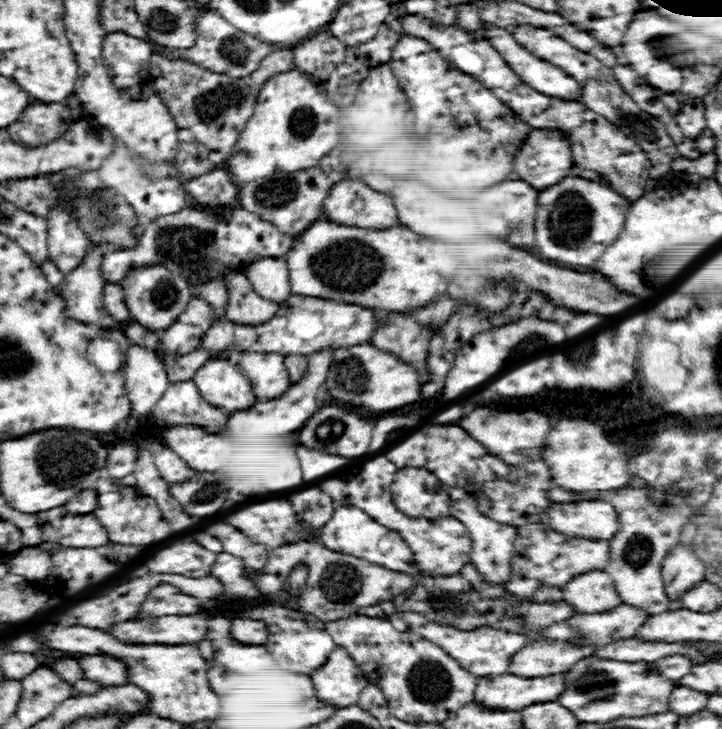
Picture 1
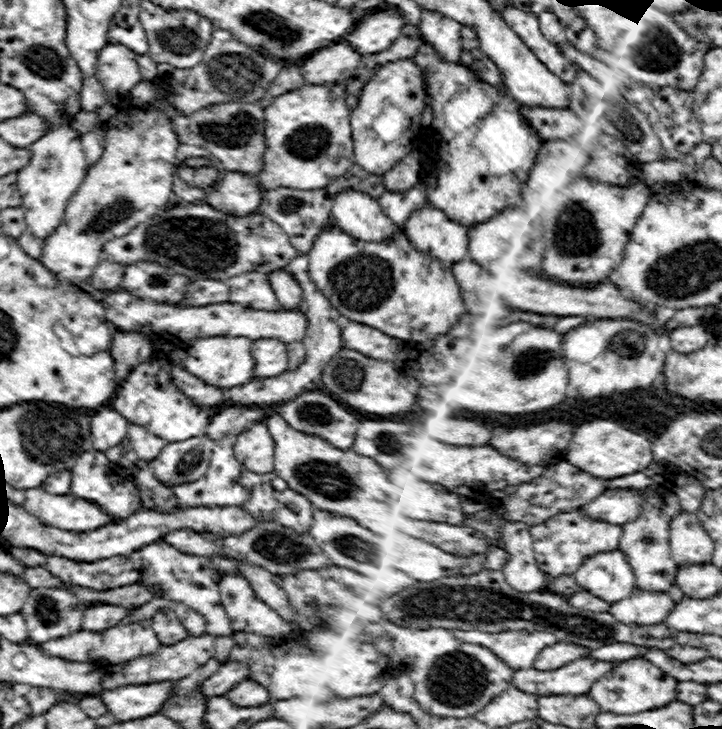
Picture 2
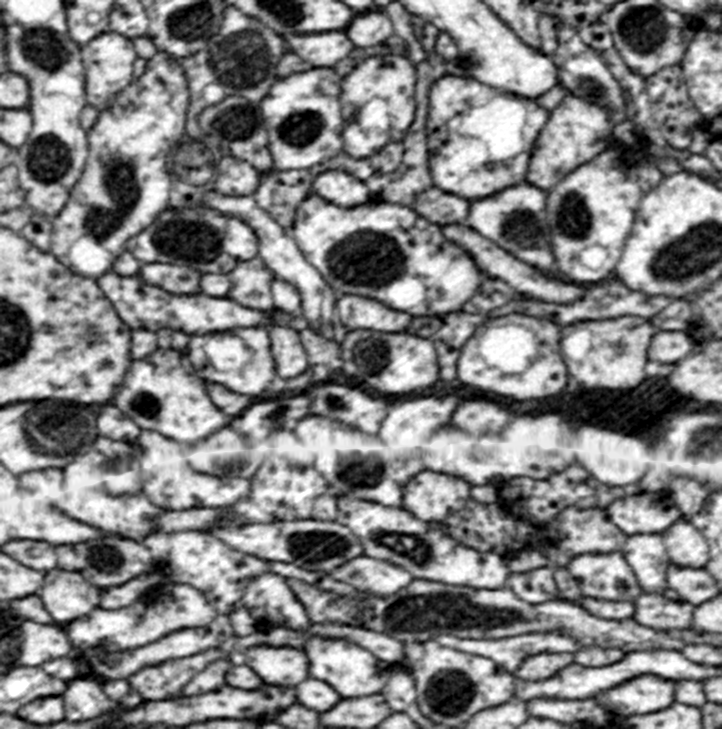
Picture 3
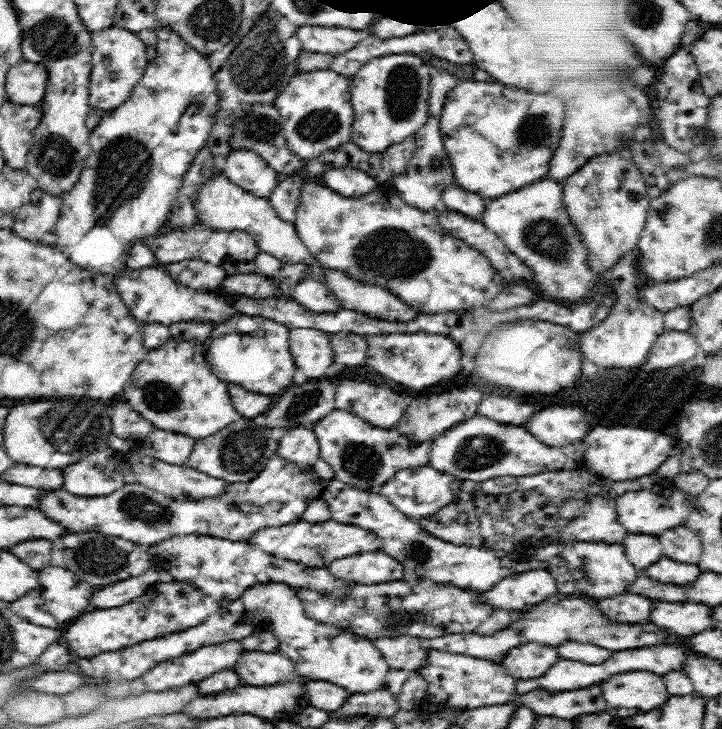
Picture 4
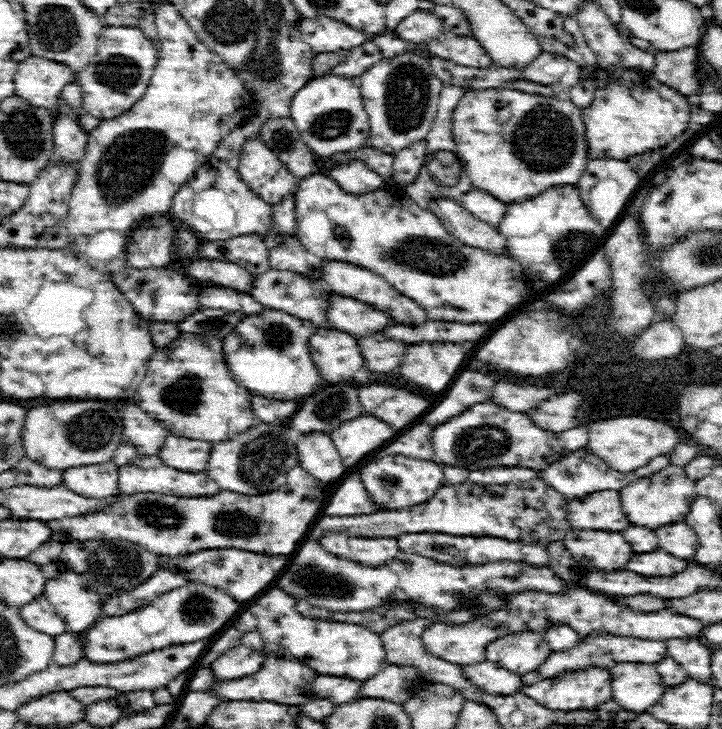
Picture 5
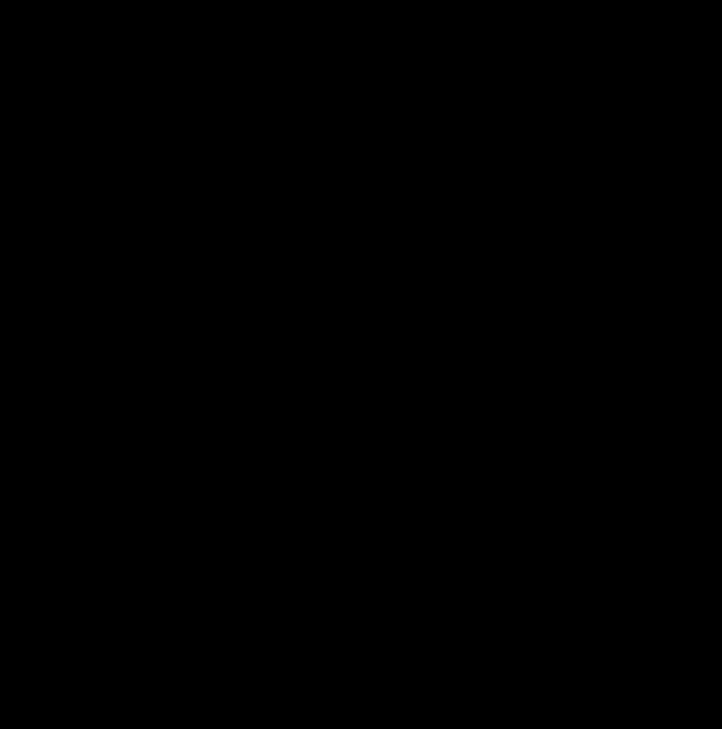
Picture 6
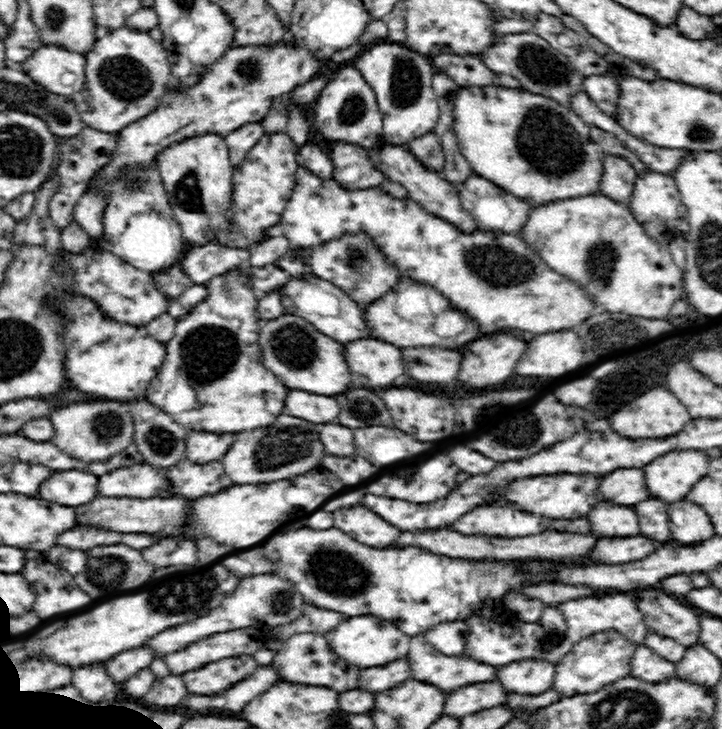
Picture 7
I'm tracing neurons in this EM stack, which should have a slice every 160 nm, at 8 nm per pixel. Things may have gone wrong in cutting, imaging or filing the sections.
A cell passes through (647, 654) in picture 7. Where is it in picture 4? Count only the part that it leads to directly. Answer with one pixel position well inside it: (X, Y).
(630, 694)

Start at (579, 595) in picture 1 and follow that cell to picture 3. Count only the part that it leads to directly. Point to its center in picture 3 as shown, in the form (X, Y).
(605, 577)

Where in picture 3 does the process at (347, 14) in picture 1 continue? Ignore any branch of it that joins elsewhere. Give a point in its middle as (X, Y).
(370, 30)

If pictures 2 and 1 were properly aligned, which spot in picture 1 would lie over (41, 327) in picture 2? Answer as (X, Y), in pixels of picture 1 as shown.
(72, 350)

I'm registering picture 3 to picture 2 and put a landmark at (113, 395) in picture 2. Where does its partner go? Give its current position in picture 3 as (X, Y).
(115, 395)

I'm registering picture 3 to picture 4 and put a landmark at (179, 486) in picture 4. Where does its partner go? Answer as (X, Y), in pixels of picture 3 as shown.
(185, 485)

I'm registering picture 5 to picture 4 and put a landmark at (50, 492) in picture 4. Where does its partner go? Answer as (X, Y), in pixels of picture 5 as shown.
(56, 497)

